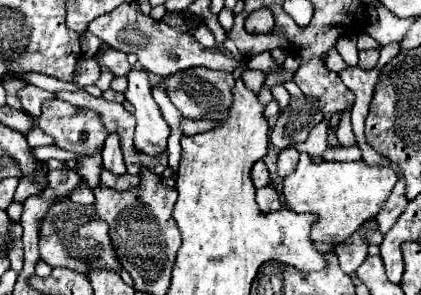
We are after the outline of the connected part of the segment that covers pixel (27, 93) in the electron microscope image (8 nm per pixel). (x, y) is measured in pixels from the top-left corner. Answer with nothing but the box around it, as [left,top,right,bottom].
[17,84,55,118]

